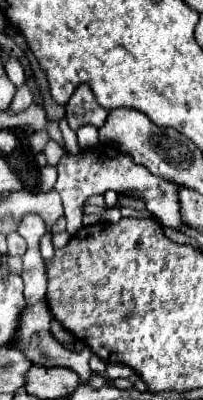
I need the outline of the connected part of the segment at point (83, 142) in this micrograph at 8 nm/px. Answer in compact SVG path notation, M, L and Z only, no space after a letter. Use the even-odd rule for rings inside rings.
M83 125L79 131L77 131L77 137L79 137L79 145L81 149L91 149L97 145L97 129L93 125Z

